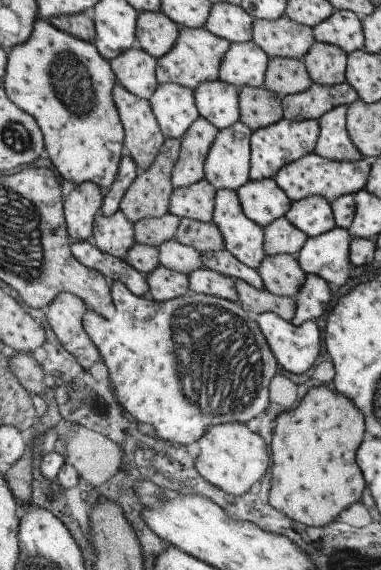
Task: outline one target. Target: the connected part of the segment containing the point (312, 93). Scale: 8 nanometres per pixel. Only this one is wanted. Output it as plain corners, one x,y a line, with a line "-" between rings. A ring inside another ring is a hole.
346,81
336,86
320,86
314,83
306,92
281,98
283,119
290,122
318,121
332,108
350,106
356,100
359,100
358,94

